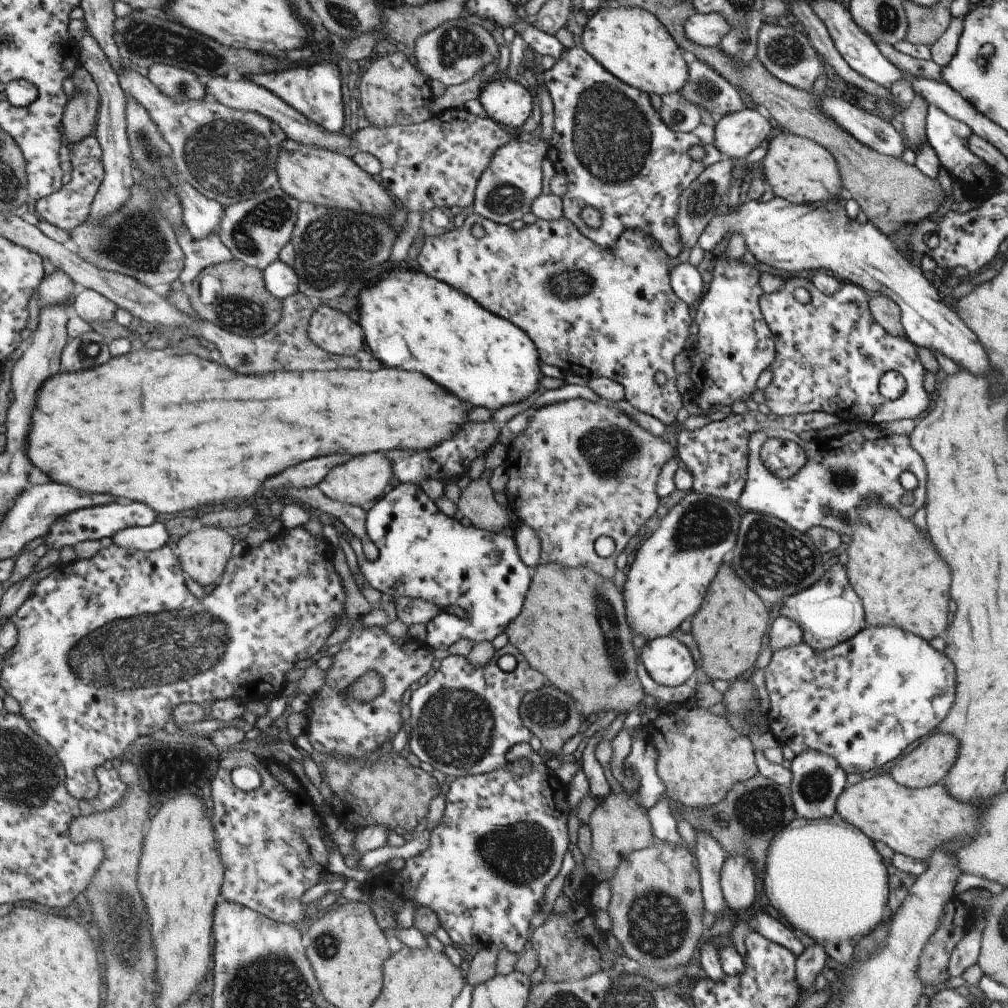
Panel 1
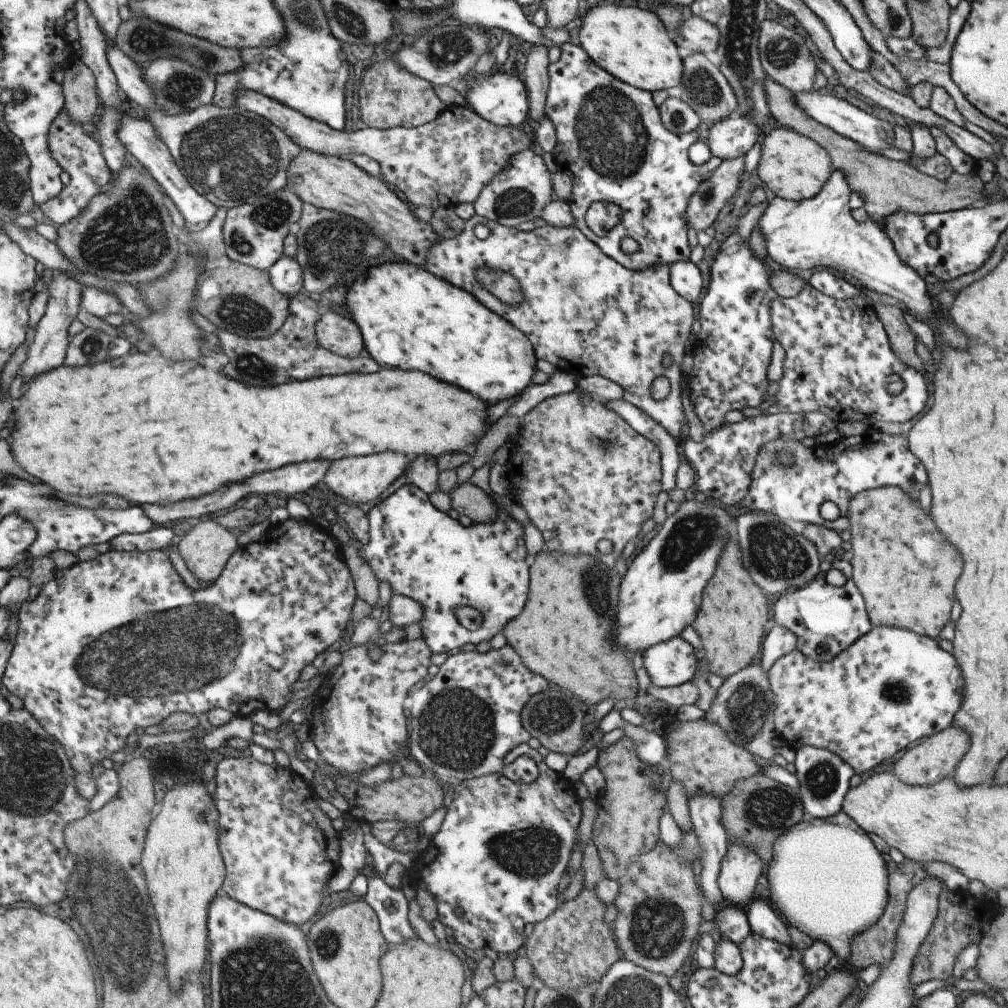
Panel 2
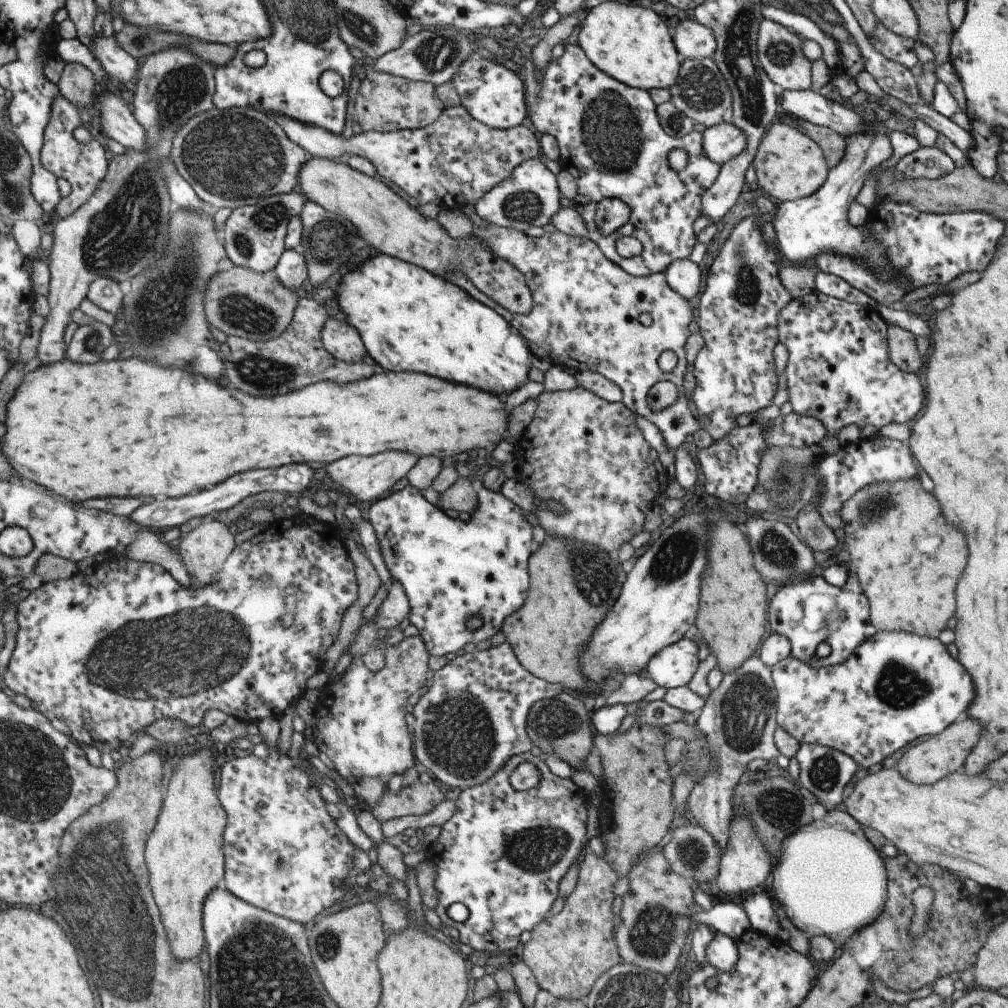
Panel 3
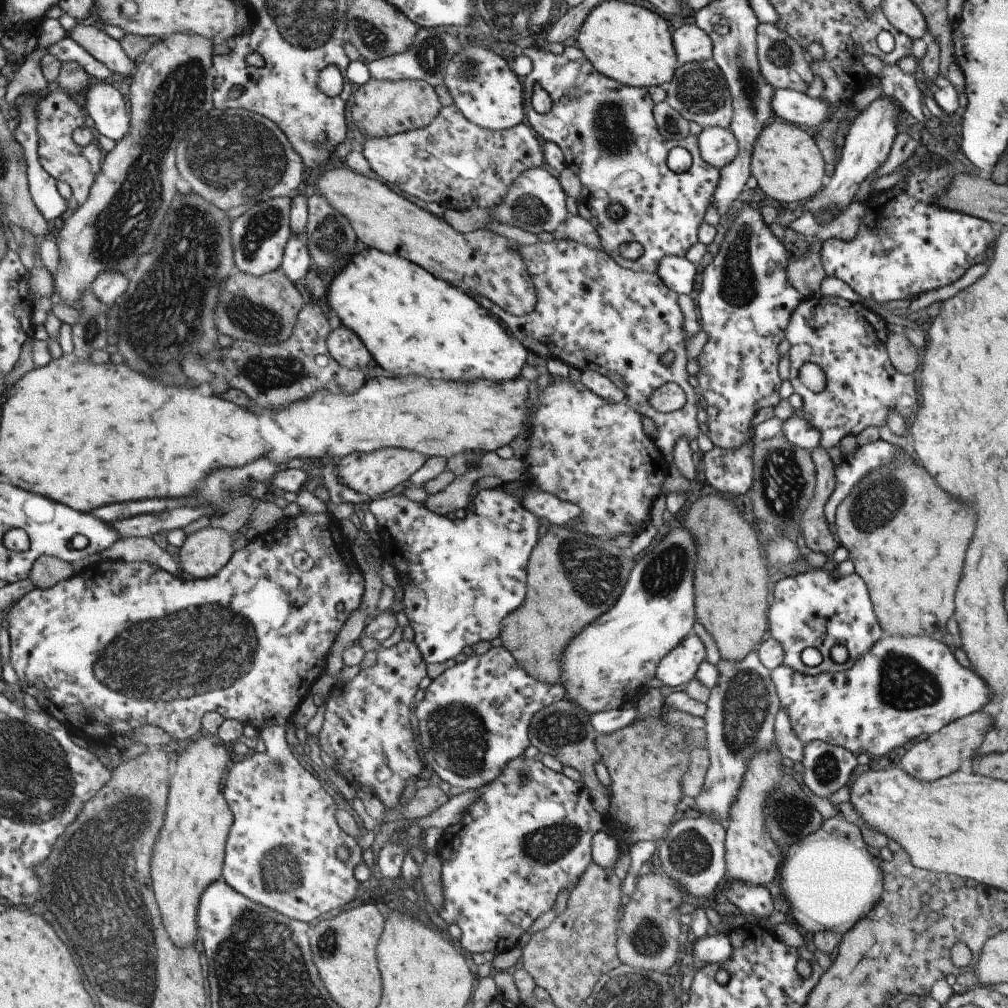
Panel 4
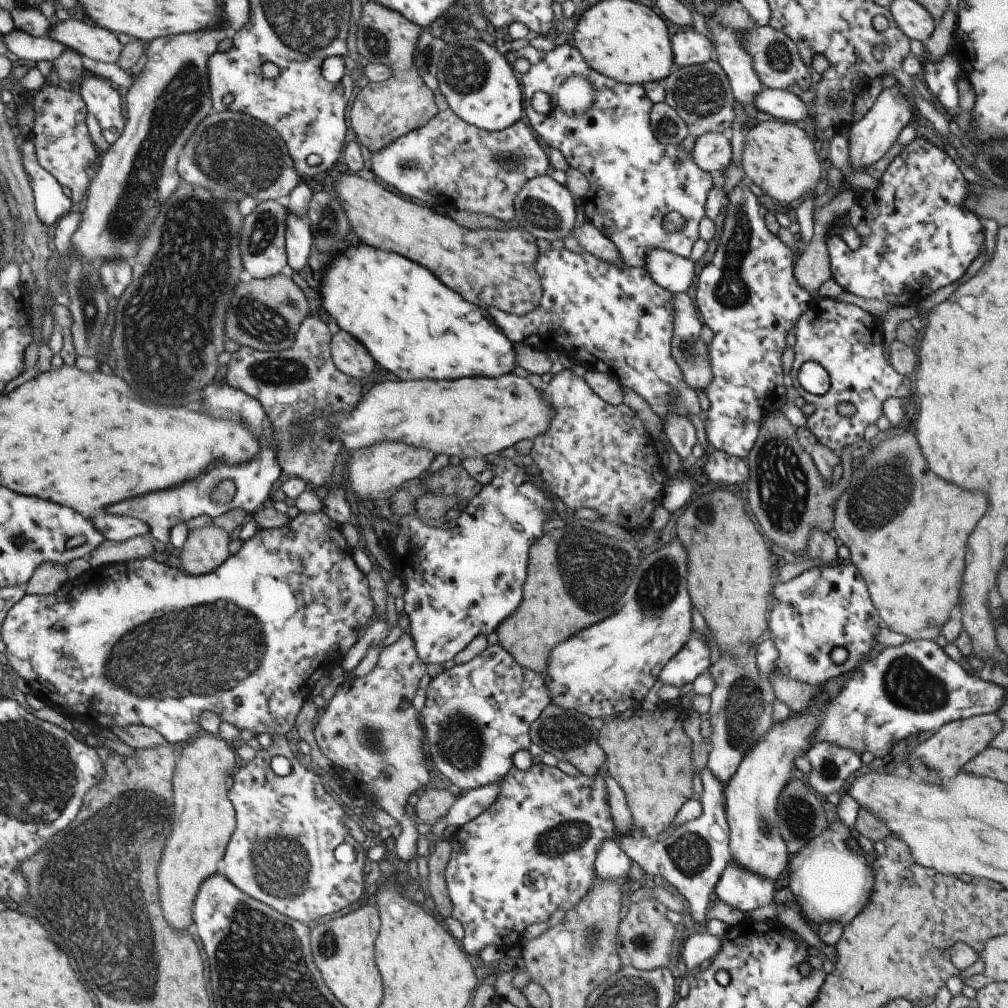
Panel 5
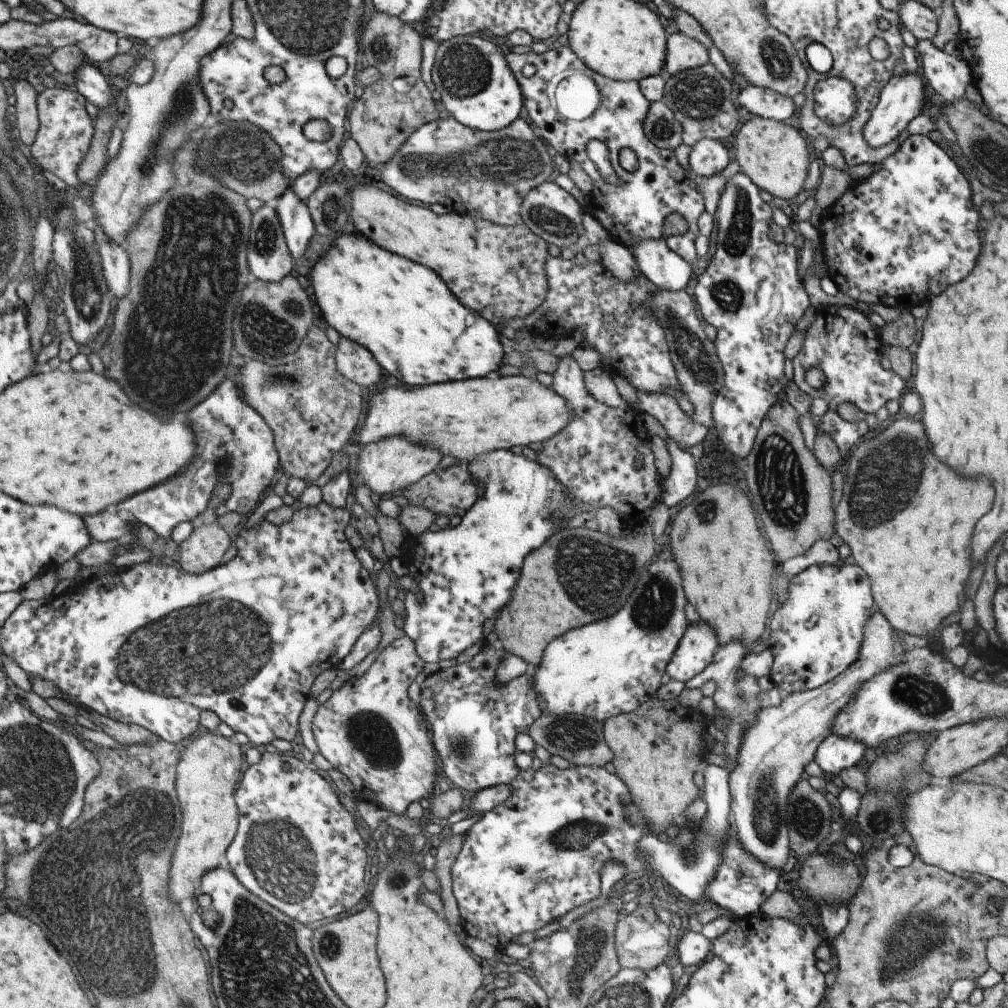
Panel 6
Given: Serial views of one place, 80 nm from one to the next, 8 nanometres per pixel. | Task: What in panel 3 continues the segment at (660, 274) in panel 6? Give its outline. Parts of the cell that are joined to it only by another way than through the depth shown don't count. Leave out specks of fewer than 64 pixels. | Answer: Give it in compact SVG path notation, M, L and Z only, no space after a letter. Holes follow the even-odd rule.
M677 259L669 262L665 268L667 286L684 300L690 300L699 292L701 273L698 264L688 259Z

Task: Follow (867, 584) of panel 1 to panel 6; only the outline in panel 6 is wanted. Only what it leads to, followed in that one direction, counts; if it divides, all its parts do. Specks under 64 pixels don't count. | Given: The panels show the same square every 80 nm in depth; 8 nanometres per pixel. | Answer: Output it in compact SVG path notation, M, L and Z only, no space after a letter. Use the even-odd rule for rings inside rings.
M897 418L886 424L886 428L881 432L863 437L859 442L855 443L848 454L844 457L842 470L847 474L842 485L842 496L834 508L834 525L836 542L843 542L850 548L851 558L854 564L864 570L866 577L870 582L871 596L877 611L889 623L889 626L896 632L909 634L914 636L918 641L919 637L937 635L939 629L944 625L945 618L949 614L953 614L953 610L959 607L960 621L959 626L962 631L970 631L977 625L973 604L964 596L965 584L967 584L967 574L971 570L971 548L969 548L969 540L971 540L971 530L975 526L975 522L991 508L991 500L993 500L993 486L989 482L989 478L963 478L959 474L953 474L953 470L941 462L937 462L937 458L933 458L933 452L927 448L929 440L925 438L925 432L921 430L921 422L919 420L911 420L911 418Z

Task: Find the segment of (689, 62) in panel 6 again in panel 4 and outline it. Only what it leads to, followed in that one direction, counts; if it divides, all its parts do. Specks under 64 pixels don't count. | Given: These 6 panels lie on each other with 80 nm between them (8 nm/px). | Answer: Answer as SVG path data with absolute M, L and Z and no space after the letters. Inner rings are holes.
M681 24L670 36L678 65L712 59L711 38L695 24Z

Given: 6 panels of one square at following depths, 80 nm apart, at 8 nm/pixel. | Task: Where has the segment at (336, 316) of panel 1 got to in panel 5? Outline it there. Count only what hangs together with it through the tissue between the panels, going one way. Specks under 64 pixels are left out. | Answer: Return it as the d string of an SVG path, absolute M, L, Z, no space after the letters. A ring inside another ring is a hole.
M345 330L330 336L330 356L335 368L351 378L367 378L373 372L373 360L367 350Z

